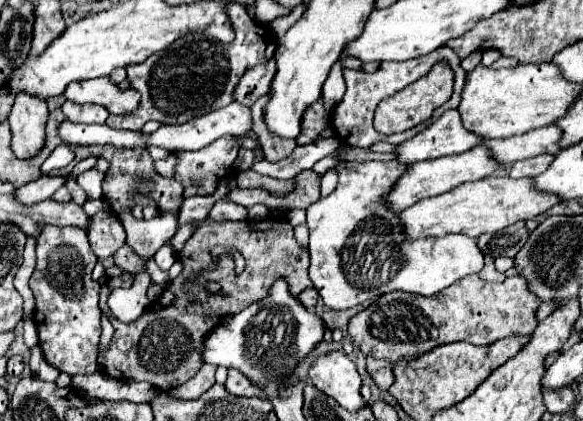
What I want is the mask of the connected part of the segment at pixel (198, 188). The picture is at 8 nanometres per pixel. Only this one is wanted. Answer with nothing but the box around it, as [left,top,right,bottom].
[176,135,238,196]

